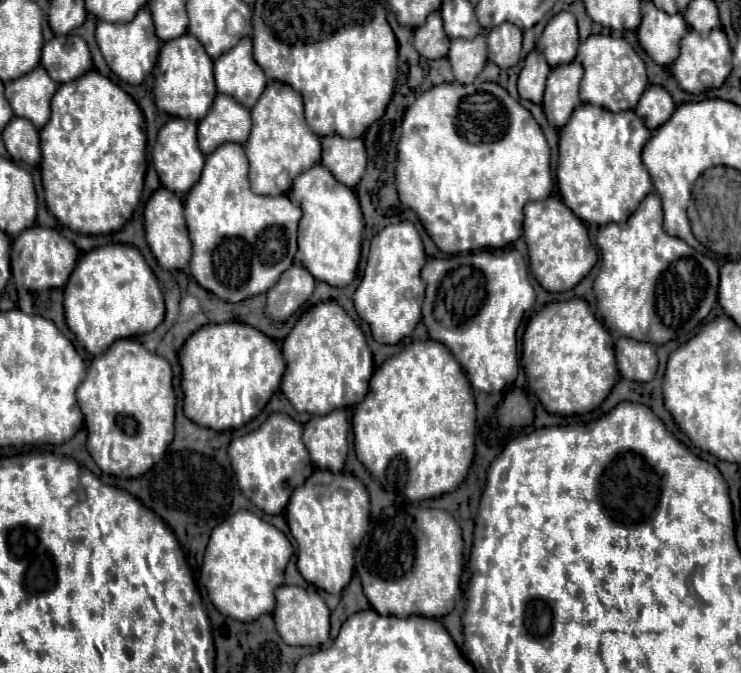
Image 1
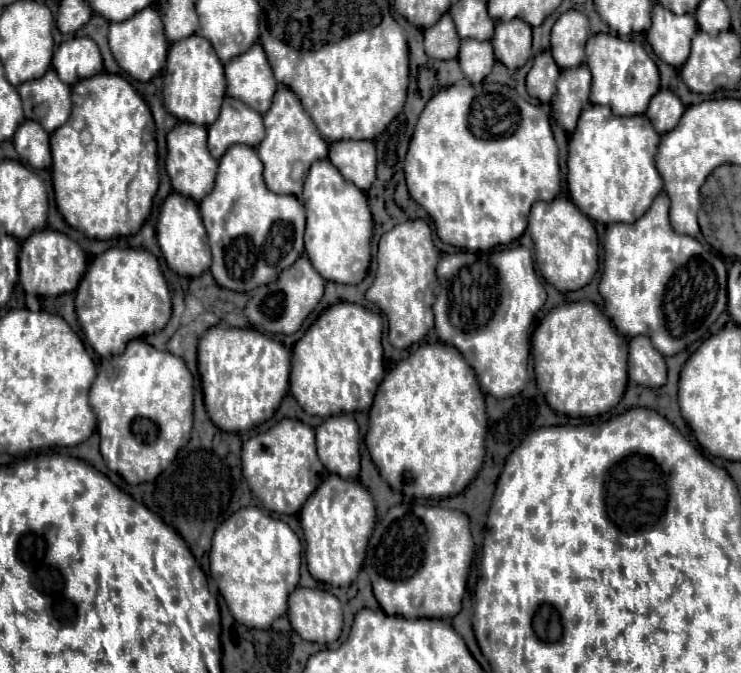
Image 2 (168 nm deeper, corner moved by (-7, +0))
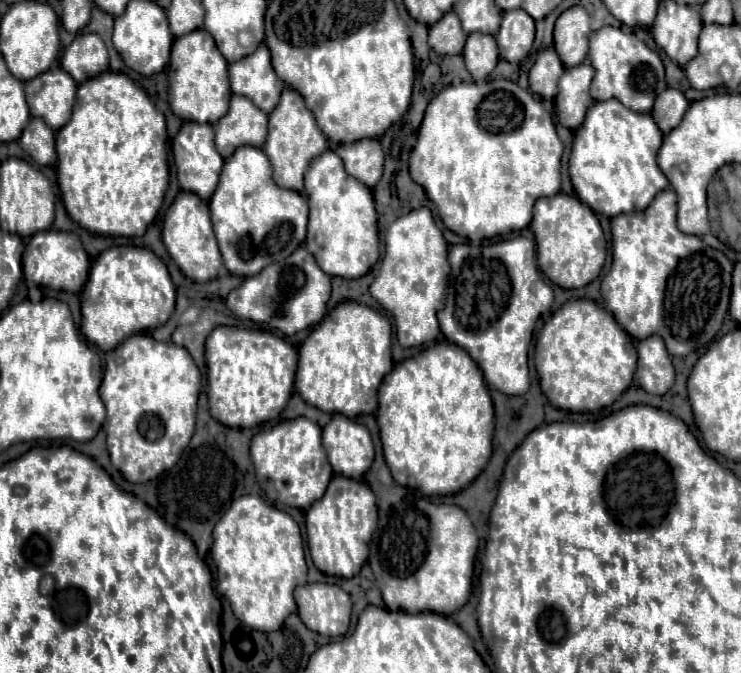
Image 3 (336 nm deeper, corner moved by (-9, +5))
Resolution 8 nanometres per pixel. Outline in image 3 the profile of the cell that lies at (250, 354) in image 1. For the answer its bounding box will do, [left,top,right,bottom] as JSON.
[205,326,297,428]

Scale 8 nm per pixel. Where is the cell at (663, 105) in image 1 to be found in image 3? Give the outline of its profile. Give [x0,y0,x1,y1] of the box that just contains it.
[651,88,689,134]

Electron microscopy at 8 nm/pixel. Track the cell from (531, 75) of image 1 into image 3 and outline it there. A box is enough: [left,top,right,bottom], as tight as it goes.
[529,48,563,100]

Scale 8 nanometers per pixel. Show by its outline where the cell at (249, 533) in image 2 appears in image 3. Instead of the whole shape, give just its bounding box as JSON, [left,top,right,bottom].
[211,496,307,632]

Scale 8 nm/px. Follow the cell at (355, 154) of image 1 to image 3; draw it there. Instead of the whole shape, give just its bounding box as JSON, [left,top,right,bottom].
[335,140,383,188]

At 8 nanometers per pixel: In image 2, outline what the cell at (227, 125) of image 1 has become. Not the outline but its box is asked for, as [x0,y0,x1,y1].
[207,97,265,159]

